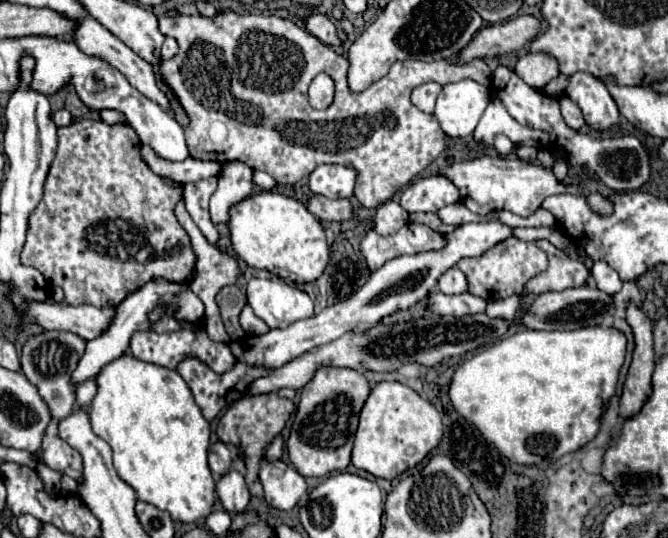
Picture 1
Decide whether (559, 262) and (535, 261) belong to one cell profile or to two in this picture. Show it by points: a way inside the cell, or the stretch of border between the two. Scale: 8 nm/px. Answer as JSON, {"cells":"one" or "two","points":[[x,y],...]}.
{"cells":"two","points":[[524,296],[524,285],[532,277],[548,268],[549,261],[546,252],[542,251],[536,242]]}

